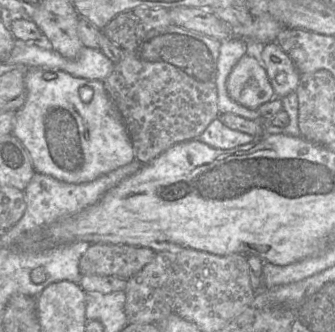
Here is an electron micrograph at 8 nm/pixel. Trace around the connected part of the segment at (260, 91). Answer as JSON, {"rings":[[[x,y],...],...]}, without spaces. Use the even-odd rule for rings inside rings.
{"rings":[[[247,54],[231,70],[226,88],[233,101],[251,110],[275,97],[260,60]]]}

